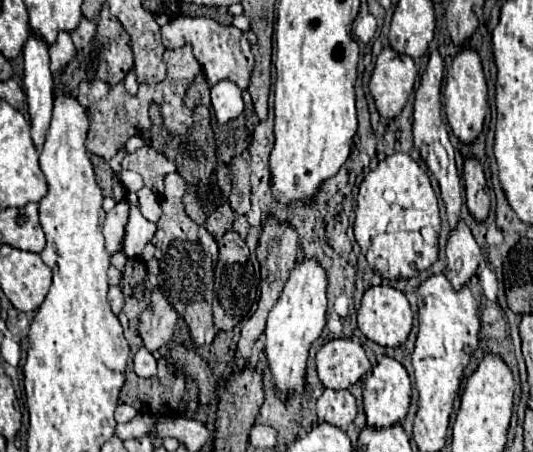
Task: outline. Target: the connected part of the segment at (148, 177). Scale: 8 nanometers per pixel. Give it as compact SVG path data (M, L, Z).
M139 147L135 153L127 155L123 159L123 169L137 171L143 177L145 185L159 195L163 191L165 175L175 173L175 165L151 147Z

